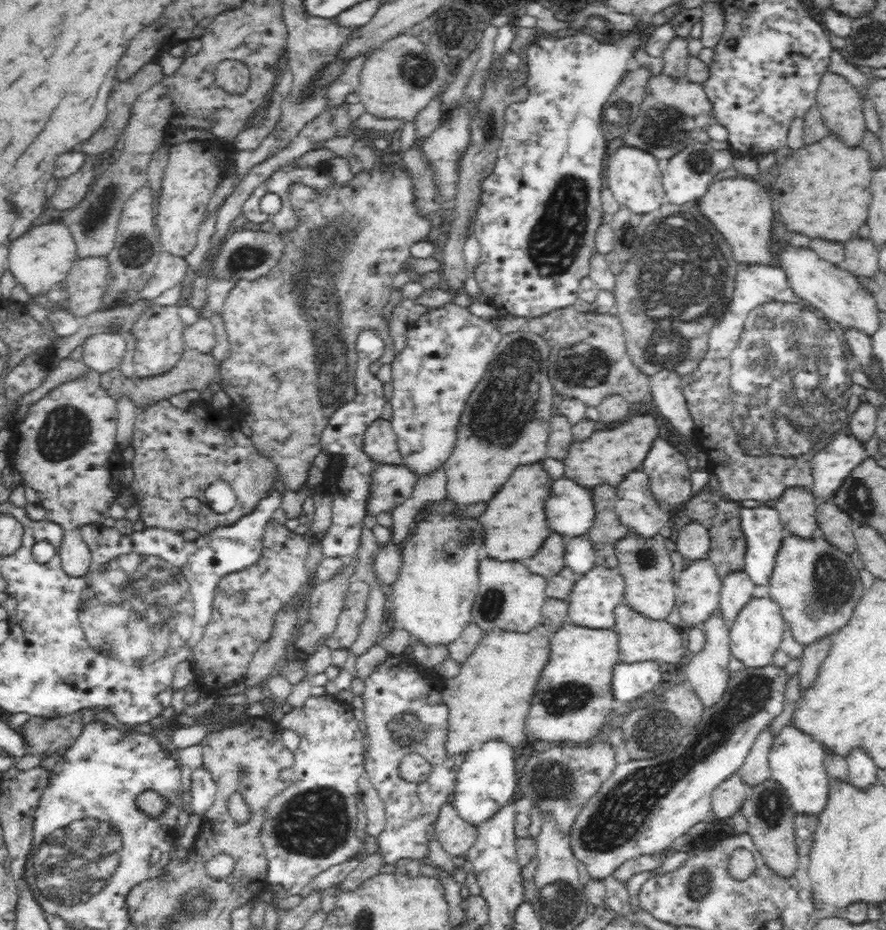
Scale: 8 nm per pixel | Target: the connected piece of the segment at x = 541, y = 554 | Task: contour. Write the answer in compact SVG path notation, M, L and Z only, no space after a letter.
M552 531L543 548L531 558L526 558L523 564L547 578L558 574L566 567L565 553L568 538L564 533Z

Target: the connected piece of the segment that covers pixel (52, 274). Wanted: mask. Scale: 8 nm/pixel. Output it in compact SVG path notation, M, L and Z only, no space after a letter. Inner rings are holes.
M46 222L26 230L16 239L8 258L8 269L14 274L17 282L26 288L26 292L42 294L53 288L56 282L64 280L67 272L78 259L78 247L70 227L65 222Z

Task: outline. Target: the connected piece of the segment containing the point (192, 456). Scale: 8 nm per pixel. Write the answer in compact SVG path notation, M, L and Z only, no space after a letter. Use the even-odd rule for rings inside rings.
M198 395L197 399L190 400L187 405L175 405L170 401L168 397L162 397L160 399L152 399L148 401L145 405L137 405L135 416L134 416L134 426L133 426L133 434L132 434L132 448L134 448L134 459L130 463L130 467L132 470L133 477L131 482L131 490L134 494L134 504L138 505L140 509L139 518L142 519L146 528L155 528L155 529L164 529L173 531L175 534L179 535L182 532L184 527L192 528L192 530L196 530L200 535L206 535L210 532L216 530L216 528L220 527L228 527L230 525L236 524L238 520L242 518L242 515L245 515L247 512L250 512L251 509L254 508L256 501L274 484L274 476L276 471L276 466L264 456L260 456L255 448L253 447L252 441L242 433L240 430L236 430L233 424L232 426L222 426L222 420L218 420L218 412L214 412L215 408L211 406L210 402L206 401L206 396ZM217 480L225 480L230 483L230 486L234 487L234 490L238 495L238 504L236 506L224 514L218 514L214 512L204 500L204 489L209 484L214 484L214 481ZM186 498L196 498L198 502L200 502L200 506L198 506L198 510L196 512L188 512L188 508L184 506L184 500Z

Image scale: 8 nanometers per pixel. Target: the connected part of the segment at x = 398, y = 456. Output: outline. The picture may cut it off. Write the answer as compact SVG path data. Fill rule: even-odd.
M376 417L370 421L365 432L366 453L372 455L376 462L398 464L404 462L404 455L398 446L396 431L392 421Z

